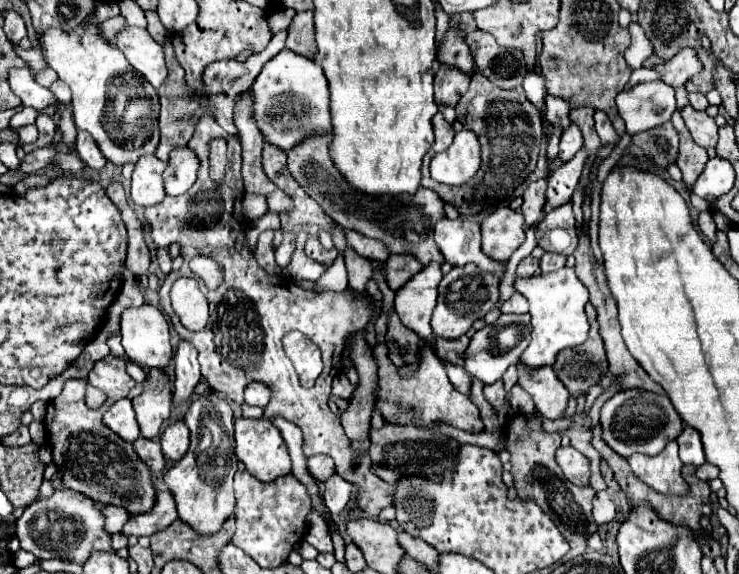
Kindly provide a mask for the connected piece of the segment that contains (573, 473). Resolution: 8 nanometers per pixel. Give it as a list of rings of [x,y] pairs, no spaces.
[[[568,446],[568,448],[560,448],[556,452],[556,462],[562,468],[562,472],[566,474],[566,478],[570,482],[574,482],[576,486],[588,486],[590,480],[590,460],[580,454],[576,448]]]

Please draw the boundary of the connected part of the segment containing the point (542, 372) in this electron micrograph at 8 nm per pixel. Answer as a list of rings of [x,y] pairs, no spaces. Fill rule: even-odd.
[[[518,364],[518,382],[520,386],[532,396],[536,410],[550,420],[564,418],[564,410],[570,400],[570,392],[566,386],[558,380],[556,372],[552,368],[540,368],[538,372],[526,372]]]

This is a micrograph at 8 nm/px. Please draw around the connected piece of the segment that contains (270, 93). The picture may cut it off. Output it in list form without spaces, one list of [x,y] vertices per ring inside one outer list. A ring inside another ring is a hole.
[[[284,48],[276,54],[260,72],[252,86],[254,96],[254,118],[262,136],[270,144],[278,144],[284,152],[298,144],[298,140],[322,132],[332,132],[330,124],[330,94],[328,80],[324,78],[322,68],[306,56],[298,56]]]

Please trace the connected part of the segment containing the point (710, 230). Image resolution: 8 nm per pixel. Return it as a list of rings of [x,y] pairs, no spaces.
[[[700,212],[698,216],[698,228],[704,232],[704,236],[714,244],[716,242],[716,224],[708,212]]]

